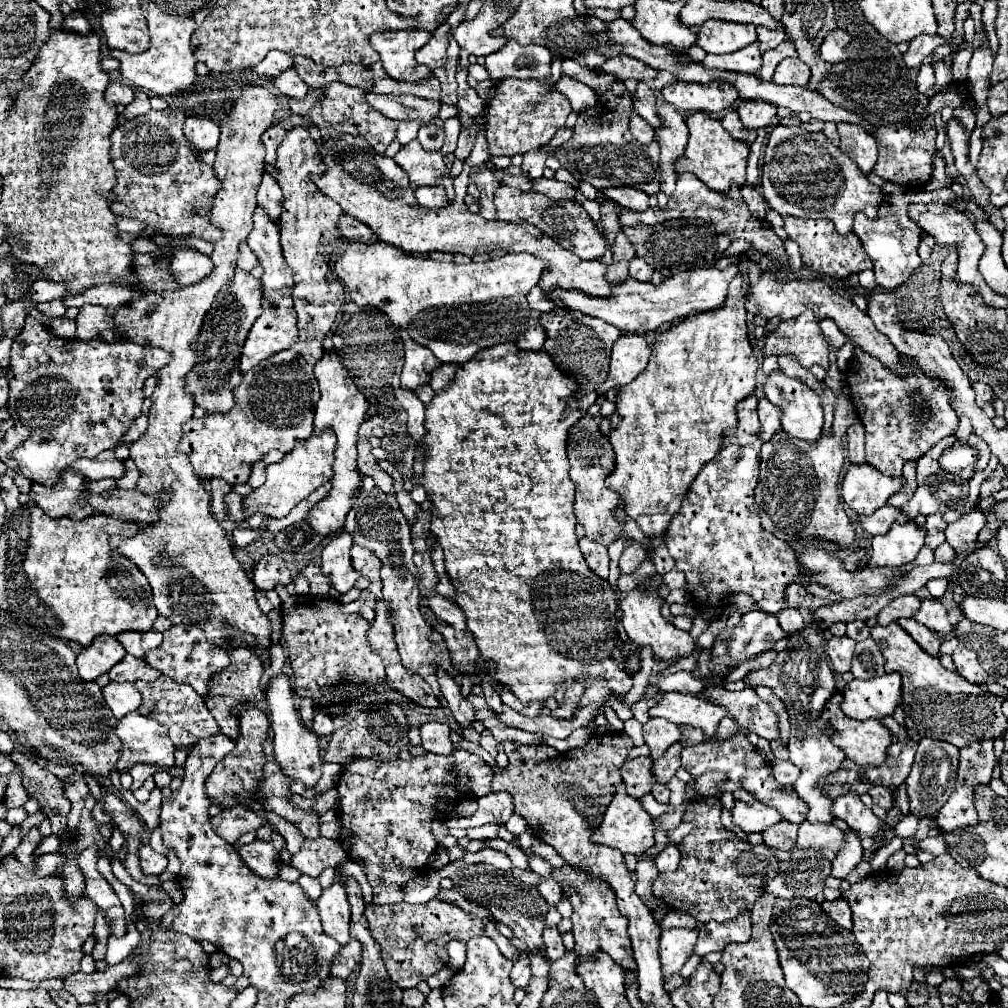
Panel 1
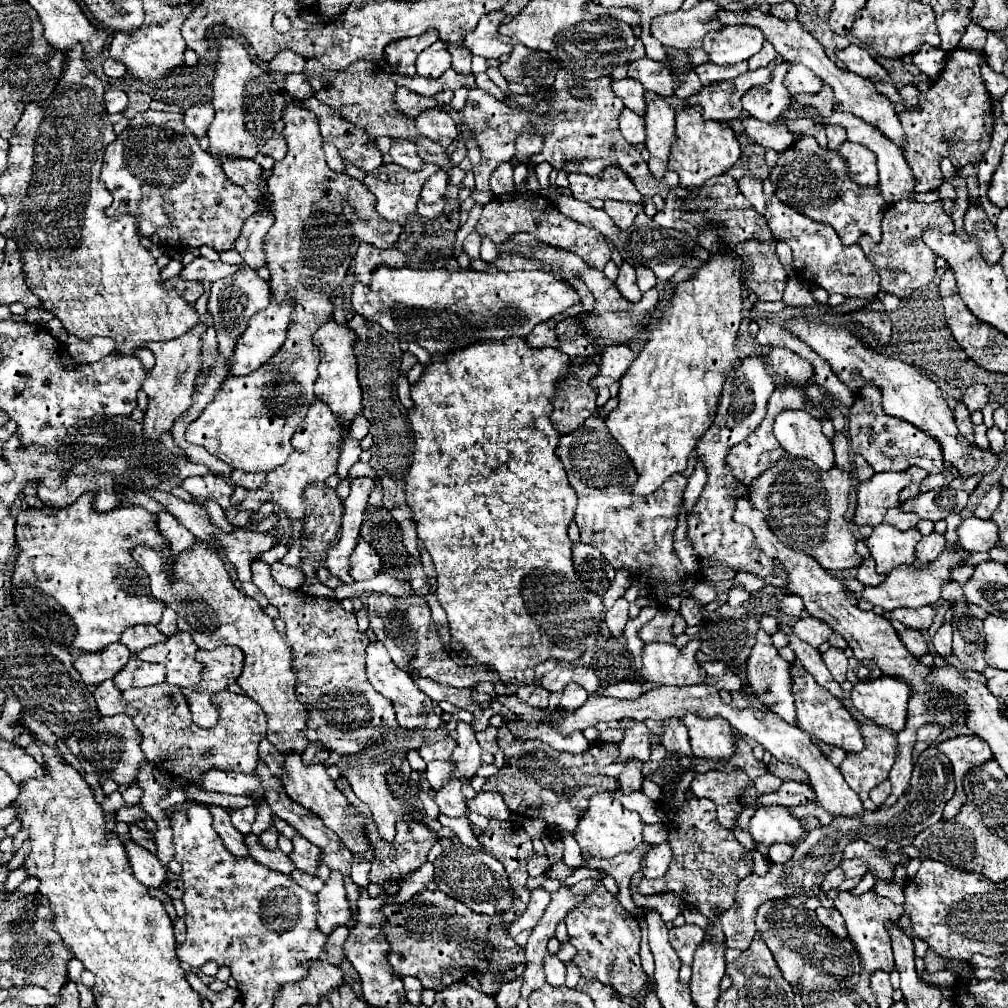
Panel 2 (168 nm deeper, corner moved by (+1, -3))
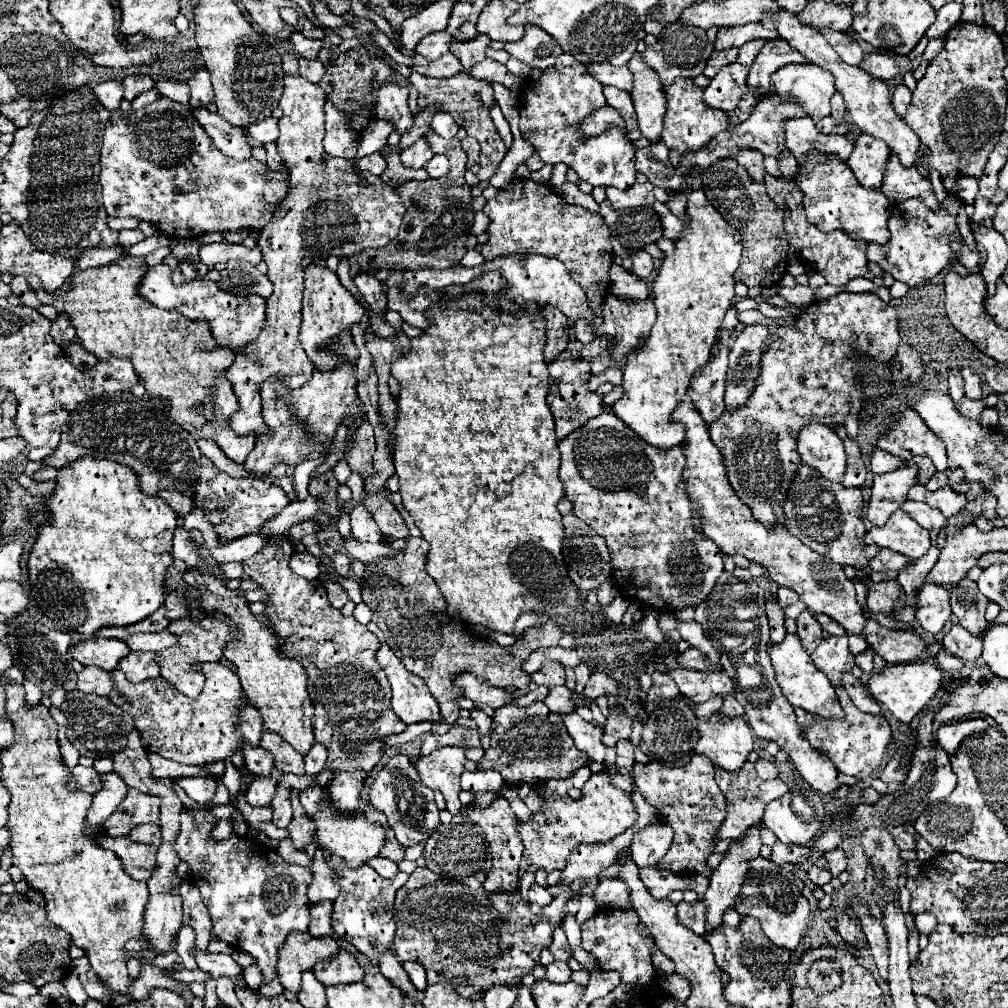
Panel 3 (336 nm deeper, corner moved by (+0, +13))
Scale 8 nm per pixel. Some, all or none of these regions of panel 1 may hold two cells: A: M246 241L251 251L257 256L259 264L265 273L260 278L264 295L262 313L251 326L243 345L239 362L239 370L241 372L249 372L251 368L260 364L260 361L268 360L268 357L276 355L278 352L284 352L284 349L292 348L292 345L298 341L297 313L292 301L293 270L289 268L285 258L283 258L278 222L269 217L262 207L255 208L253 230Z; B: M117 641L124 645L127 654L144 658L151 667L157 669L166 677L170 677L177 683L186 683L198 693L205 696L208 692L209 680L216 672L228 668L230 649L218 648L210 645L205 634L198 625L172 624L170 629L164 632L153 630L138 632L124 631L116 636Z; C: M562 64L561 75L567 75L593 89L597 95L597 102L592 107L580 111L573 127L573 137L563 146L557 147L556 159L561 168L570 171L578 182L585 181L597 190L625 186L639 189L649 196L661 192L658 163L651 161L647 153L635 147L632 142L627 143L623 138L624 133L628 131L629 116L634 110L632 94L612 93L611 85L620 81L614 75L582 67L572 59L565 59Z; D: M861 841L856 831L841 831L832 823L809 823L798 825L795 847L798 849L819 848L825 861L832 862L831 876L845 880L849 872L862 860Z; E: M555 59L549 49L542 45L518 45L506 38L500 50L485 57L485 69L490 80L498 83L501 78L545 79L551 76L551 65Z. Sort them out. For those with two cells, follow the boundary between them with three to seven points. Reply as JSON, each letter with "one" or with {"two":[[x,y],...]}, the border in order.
{"A":"one","B":{"two":[[162,632],[160,643],[152,648],[144,657]]},"C":"one","D":{"two":[[845,832],[844,842],[831,861]]},"E":"one"}

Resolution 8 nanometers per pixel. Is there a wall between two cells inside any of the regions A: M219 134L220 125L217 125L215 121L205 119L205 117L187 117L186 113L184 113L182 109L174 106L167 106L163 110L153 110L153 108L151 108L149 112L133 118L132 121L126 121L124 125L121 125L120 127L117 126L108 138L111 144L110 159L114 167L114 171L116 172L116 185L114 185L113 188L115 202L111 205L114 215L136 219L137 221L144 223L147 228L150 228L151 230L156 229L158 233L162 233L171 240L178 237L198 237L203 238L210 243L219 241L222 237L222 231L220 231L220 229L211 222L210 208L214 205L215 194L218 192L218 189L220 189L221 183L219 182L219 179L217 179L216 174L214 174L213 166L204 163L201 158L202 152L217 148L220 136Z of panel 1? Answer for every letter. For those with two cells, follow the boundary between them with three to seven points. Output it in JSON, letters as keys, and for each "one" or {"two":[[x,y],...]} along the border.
{"A":{"two":[[187,117],[182,127],[183,134],[201,152]]}}

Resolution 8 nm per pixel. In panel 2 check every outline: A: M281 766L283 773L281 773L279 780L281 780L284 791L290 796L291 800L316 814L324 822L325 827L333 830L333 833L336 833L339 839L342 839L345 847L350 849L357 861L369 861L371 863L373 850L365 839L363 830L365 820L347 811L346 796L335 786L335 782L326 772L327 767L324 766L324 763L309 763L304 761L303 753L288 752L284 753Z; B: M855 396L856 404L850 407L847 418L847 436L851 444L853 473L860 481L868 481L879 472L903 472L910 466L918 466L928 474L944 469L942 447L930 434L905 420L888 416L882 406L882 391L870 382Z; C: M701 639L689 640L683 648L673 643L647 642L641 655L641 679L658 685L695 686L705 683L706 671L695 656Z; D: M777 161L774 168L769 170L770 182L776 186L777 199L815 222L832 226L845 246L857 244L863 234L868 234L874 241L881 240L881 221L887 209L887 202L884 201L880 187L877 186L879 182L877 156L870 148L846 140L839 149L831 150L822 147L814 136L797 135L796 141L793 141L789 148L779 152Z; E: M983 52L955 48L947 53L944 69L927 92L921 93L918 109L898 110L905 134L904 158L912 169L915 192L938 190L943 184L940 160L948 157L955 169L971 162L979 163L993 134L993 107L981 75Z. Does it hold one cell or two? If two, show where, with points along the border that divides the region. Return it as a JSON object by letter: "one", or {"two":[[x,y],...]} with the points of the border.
{"A":"one","B":{"two":[[852,454],[859,453],[874,473]]},"C":"one","D":{"two":[[837,150],[847,164],[848,174],[857,183],[860,185],[876,185]]},"E":"one"}

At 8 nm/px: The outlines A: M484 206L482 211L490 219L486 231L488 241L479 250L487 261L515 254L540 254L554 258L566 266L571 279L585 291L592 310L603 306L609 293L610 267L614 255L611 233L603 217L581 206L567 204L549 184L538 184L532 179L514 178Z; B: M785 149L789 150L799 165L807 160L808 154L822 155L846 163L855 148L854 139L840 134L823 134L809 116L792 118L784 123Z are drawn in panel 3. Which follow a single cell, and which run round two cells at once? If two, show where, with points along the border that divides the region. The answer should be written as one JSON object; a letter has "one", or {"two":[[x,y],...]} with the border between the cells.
{"A":"one","B":"one"}

